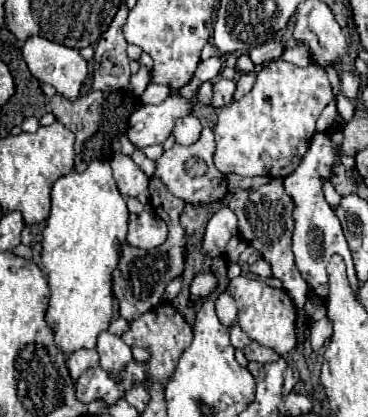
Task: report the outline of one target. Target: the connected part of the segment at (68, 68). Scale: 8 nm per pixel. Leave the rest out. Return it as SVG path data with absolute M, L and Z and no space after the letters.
M35 35L35 37L29 37L25 41L21 53L23 53L23 59L25 59L29 71L33 73L33 77L37 77L43 83L53 85L57 89L57 93L63 95L65 99L79 97L81 85L87 79L87 61L79 55L77 49L69 49L61 43L53 43L53 41L47 41L47 39Z

